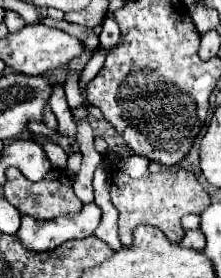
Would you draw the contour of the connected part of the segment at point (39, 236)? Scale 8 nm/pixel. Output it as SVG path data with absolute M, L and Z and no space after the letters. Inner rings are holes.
M95 203L83 205L75 215L63 215L51 221L27 219L21 215L17 239L29 251L51 251L69 239L89 237L101 221L101 209Z

